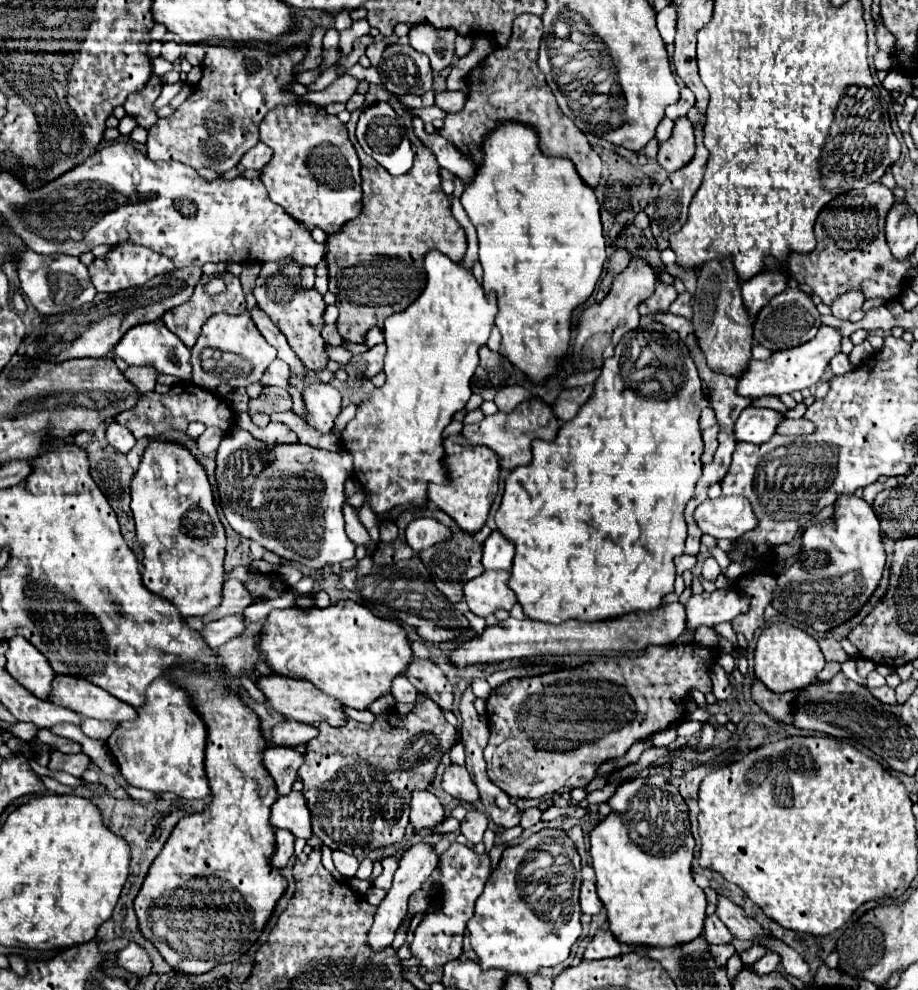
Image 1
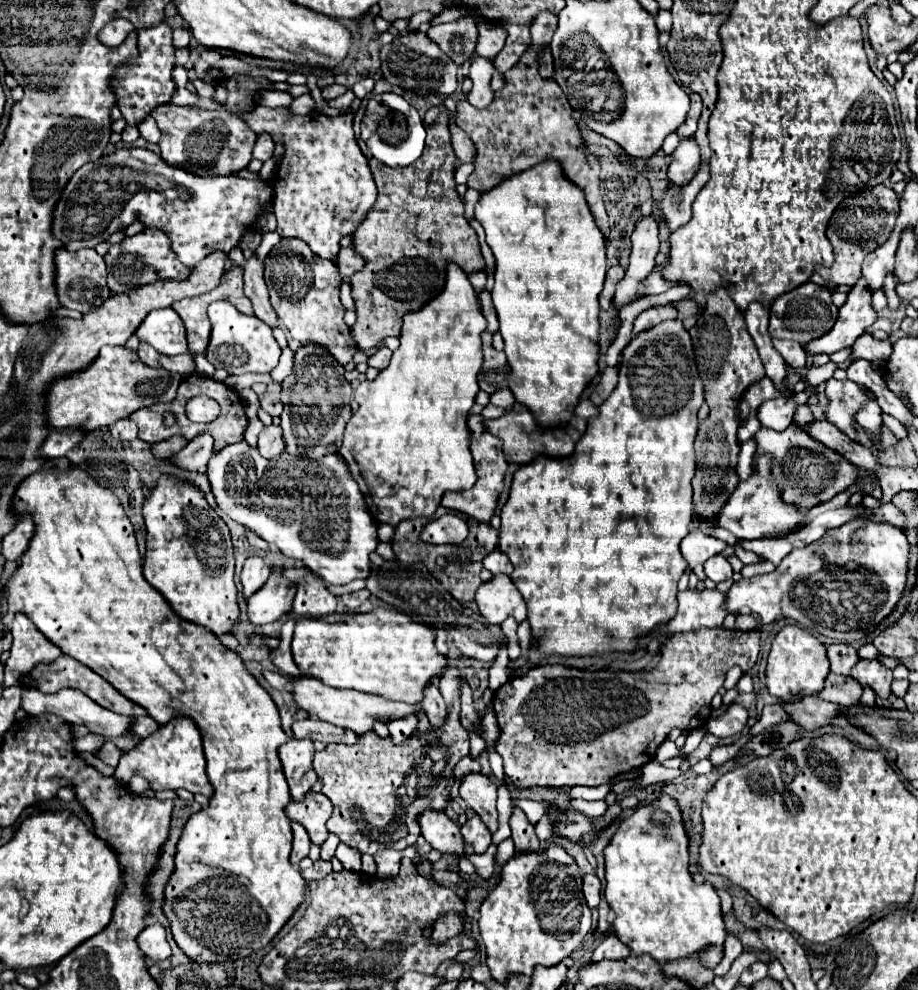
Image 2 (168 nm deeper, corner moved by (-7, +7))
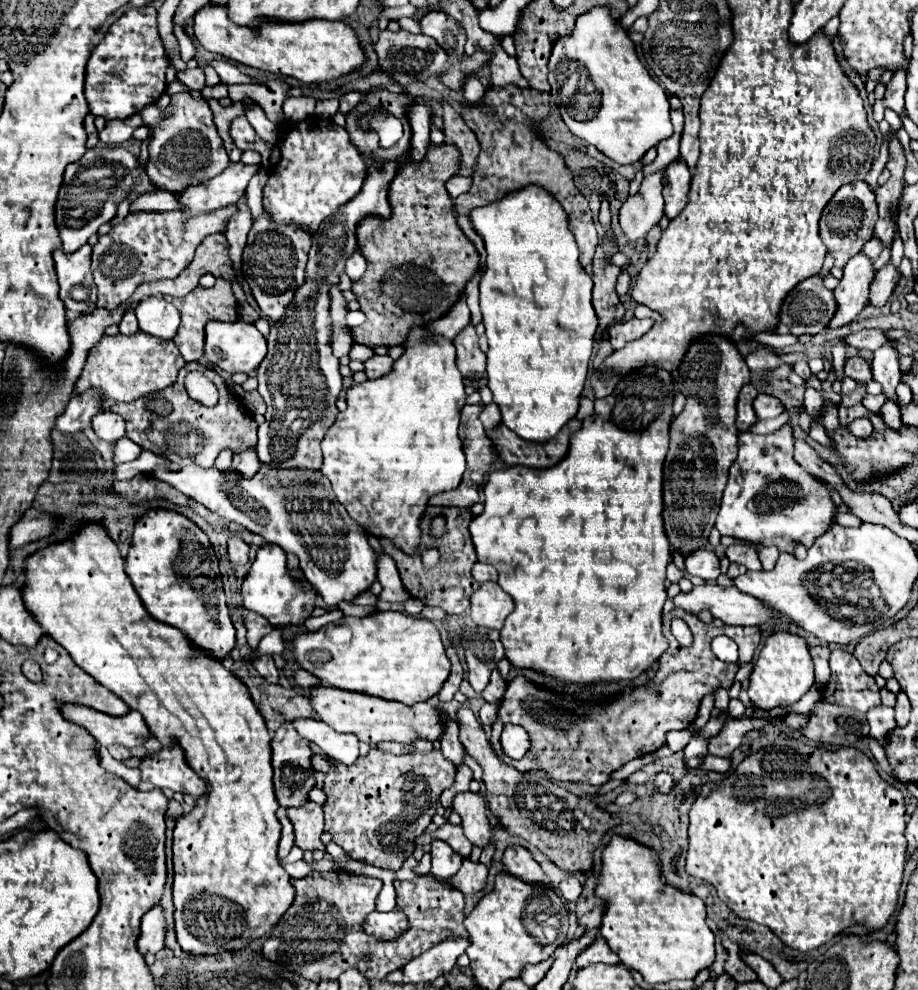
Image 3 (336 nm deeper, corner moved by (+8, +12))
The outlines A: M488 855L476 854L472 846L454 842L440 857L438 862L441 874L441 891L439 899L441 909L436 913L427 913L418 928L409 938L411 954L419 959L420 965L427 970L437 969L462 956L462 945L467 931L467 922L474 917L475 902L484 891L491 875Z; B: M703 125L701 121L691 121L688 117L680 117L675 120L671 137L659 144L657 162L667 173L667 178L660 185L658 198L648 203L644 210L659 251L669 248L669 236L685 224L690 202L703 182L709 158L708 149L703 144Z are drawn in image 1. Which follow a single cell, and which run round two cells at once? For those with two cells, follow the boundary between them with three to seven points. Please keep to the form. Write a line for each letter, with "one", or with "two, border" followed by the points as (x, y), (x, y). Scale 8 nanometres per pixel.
A: one
B: two, border (691, 121), (695, 145), (694, 154), (691, 160), (678, 170), (667, 173)

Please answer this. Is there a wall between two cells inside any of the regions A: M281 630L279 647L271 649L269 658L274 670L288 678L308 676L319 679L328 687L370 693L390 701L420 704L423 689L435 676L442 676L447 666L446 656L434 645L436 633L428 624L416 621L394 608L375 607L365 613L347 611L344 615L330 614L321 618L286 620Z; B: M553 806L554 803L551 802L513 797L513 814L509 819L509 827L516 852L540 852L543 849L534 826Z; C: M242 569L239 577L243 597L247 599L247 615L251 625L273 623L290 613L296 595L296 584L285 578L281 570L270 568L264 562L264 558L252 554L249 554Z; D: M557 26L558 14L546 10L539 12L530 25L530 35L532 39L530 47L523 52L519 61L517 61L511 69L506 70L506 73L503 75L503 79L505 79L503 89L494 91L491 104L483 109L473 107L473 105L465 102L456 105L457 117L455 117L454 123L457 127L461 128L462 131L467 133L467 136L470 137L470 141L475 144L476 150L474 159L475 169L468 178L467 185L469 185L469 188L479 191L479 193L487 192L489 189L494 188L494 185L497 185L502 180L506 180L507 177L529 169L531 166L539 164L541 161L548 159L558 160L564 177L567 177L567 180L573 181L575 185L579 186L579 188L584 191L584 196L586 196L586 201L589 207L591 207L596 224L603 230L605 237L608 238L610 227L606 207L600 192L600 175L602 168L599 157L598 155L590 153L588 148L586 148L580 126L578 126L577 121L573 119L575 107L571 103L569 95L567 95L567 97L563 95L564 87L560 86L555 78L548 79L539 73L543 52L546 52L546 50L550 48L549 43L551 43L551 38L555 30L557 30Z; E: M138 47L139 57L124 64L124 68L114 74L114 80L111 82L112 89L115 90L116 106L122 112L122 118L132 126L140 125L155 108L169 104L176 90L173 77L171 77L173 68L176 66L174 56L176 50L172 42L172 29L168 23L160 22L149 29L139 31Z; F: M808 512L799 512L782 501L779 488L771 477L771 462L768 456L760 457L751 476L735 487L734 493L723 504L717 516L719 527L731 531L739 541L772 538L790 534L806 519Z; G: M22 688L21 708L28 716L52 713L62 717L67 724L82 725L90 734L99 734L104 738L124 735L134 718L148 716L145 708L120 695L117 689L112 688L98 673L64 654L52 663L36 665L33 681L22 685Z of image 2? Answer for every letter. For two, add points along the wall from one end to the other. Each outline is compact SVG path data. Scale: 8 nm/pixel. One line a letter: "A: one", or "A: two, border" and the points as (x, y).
A: two, border (295, 621), (293, 623), (290, 651), (294, 663), (302, 675)
B: two, border (513, 805), (515, 804), (522, 811), (533, 826)
C: two, border (272, 568), (267, 580), (247, 599)
D: one
E: one
F: one
G: two, border (28, 684), (49, 693), (66, 687), (77, 688), (101, 706), (133, 718)

